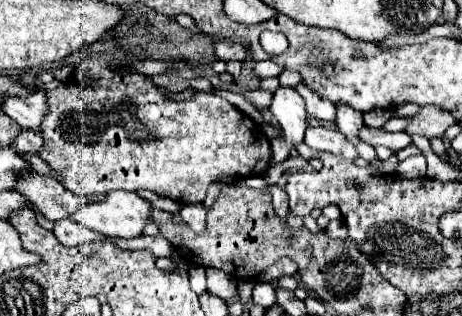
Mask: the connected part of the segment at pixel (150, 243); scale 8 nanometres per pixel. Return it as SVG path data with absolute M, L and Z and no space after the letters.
M142 235L142 237L136 237L136 239L114 239L114 243L116 243L116 247L128 249L128 251L148 249L156 257L168 257L174 251L172 243L168 243L168 239L164 239L164 237L148 237L148 235Z

